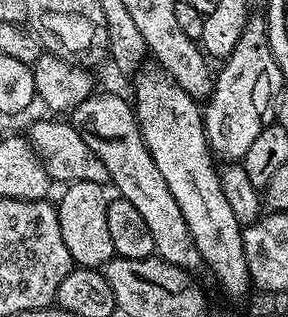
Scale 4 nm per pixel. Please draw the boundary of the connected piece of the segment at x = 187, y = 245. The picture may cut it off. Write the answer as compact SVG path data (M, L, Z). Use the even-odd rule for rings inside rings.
M95 92L69 111L68 121L76 128L76 132L80 132L88 148L92 148L92 152L104 160L110 182L118 189L115 191L121 198L128 200L128 204L134 205L140 217L148 223L154 254L168 264L176 264L185 270L202 270L202 256L192 240L192 232L188 232L188 224L184 224L184 212L180 212L176 196L172 196L164 176L160 176L160 168L156 168L156 160L152 160L144 144L133 105L127 99L125 102L118 94Z

